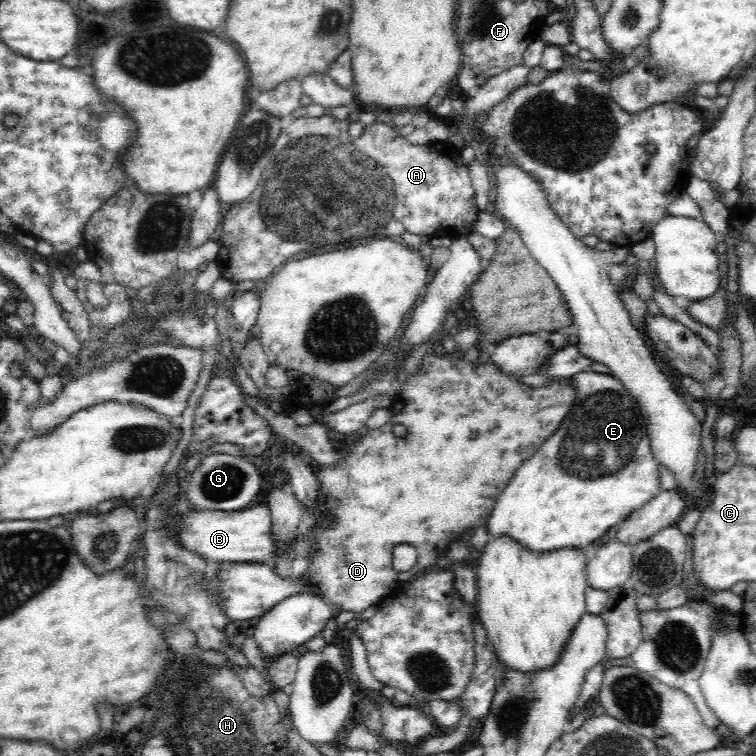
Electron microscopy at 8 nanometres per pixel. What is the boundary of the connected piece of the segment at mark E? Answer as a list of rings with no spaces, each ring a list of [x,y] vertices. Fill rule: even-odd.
[[[590,370],[578,372],[578,374],[570,376],[567,382],[570,383],[570,387],[574,391],[572,408],[568,409],[568,412],[564,415],[562,422],[552,433],[552,436],[536,450],[536,454],[530,460],[526,460],[520,466],[520,470],[514,474],[514,477],[508,482],[508,486],[498,496],[489,520],[486,522],[491,537],[500,535],[511,536],[532,551],[555,551],[564,547],[578,547],[584,550],[588,544],[598,543],[598,540],[601,540],[610,528],[615,528],[621,522],[624,522],[631,512],[642,508],[644,504],[652,500],[652,497],[658,496],[663,490],[662,485],[660,485],[659,465],[652,459],[651,446],[649,445],[648,439],[645,438],[646,426],[644,417],[640,412],[636,400],[628,393],[628,390],[621,382],[612,375],[604,376],[591,372]]]

